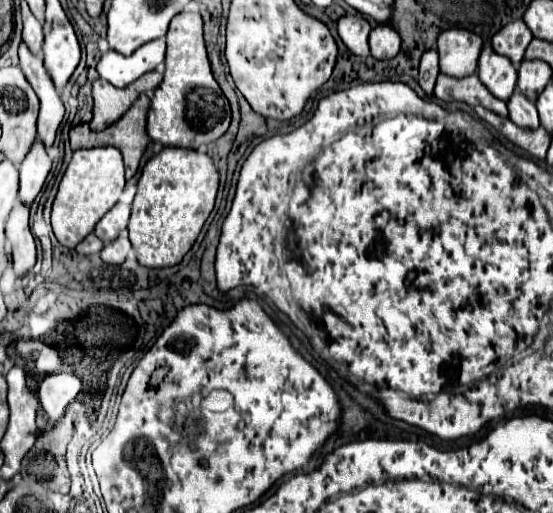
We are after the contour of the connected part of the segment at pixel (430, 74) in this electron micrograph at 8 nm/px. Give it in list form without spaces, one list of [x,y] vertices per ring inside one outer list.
[[[426,50],[420,60],[420,74],[418,74],[418,84],[426,94],[432,94],[434,84],[438,76],[438,52],[436,50]]]

